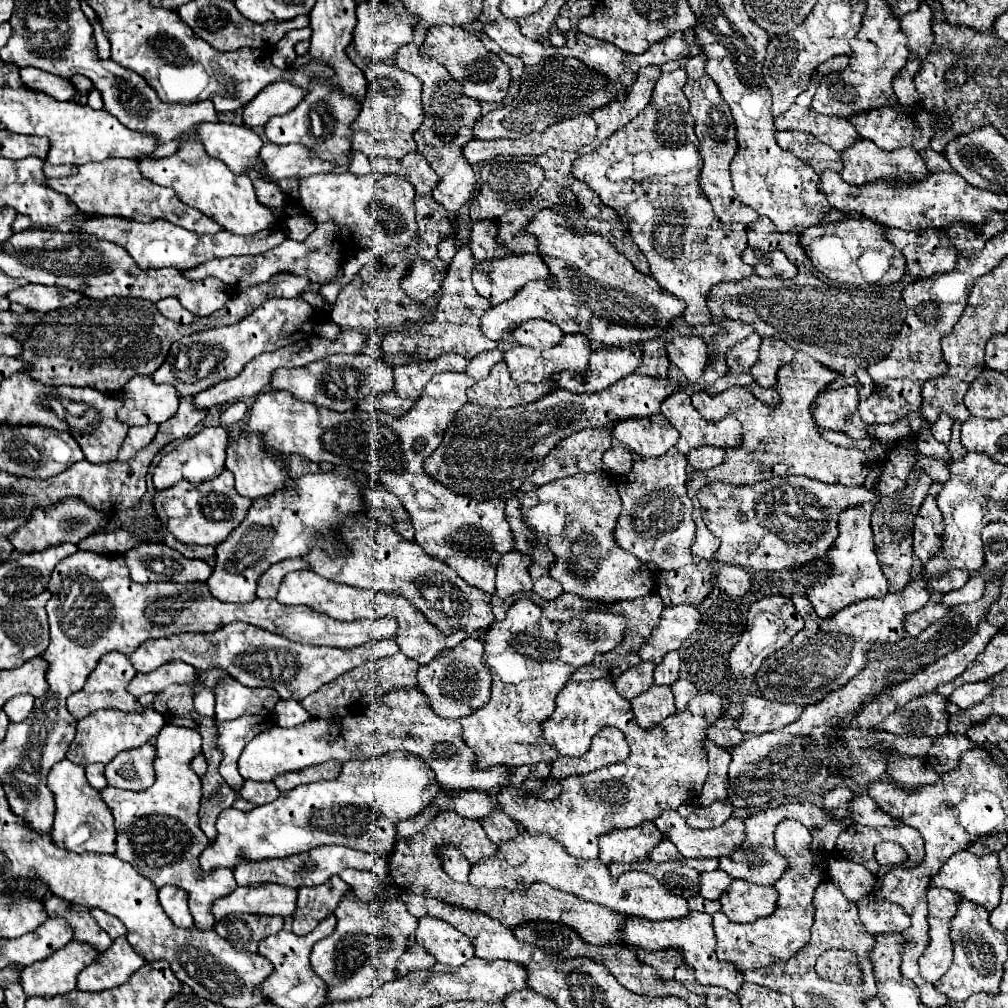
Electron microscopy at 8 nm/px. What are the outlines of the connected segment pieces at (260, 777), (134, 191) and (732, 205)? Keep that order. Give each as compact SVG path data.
M393 690L381 698L377 698L375 702L366 707L364 713L359 715L349 715L347 718L331 718L331 720L307 720L295 728L281 728L281 726L273 726L267 732L261 732L259 736L255 736L243 750L241 758L239 758L239 774L245 780L257 780L257 782L271 782L275 776L285 774L285 772L297 772L309 766L319 766L325 764L329 760L337 760L341 766L353 758L361 758L361 760L371 760L375 756L383 756L383 754L391 754L395 750L401 752L409 752L413 756L419 756L421 760L427 762L427 766L431 766L431 770L435 772L437 782L441 784L441 788L445 792L453 792L453 790L479 790L485 792L493 786L501 786L507 782L507 772L509 768L505 766L493 766L487 770L477 770L473 768L473 752L465 746L463 738L461 738L461 724L459 720L445 720L439 718L431 706L427 704L427 698L423 696L423 692L419 690Z
M109 158L103 162L91 162L79 168L75 176L67 178L47 178L47 184L51 190L67 196L81 212L85 214L103 214L103 216L127 216L137 222L151 222L151 220L167 220L171 224L177 224L185 230L197 232L197 234L213 234L221 232L219 224L211 220L209 216L203 216L203 212L195 208L187 208L171 188L163 188L153 184L151 180L143 178L135 160L125 158Z
M701 52L691 56L687 66L685 66L685 72L687 72L687 84L683 86L683 92L691 104L691 114L695 118L695 132L697 132L697 138L699 138L699 150L701 150L701 156L703 156L703 170L701 170L701 188L705 192L705 196L709 198L709 202L713 204L715 208L715 216L719 222L725 222L725 224L731 224L731 222L741 222L745 226L749 226L751 222L755 222L759 218L759 214L741 204L739 198L735 196L735 190L733 190L733 184L731 184L731 172L729 172L729 166L731 166L731 160L733 156L737 154L737 138L735 138L735 120L731 116L731 110L727 108L717 84L707 76L705 72L705 62L707 62L707 56L703 56Z

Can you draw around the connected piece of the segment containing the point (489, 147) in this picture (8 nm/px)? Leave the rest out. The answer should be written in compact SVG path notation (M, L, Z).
M471 140L463 146L463 155L471 165L475 165L499 154L509 154L509 146L511 140Z

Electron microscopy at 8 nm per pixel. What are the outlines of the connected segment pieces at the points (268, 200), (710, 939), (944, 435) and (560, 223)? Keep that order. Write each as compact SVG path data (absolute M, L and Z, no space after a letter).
M251 176L253 184L255 184L255 194L257 200L269 208L281 208L285 202L285 194L281 192L281 188L273 182L265 182L263 178L259 180L259 176Z
M689 912L685 918L673 918L673 920L663 920L663 922L651 922L645 918L631 916L625 922L625 940L629 946L641 946L645 950L661 950L661 948L683 948L685 962L695 970L695 978L699 984L705 986L721 986L731 992L737 992L743 984L743 974L735 970L731 962L721 962L715 954L715 932L711 924L711 916L703 912Z
M943 414L943 416L939 416L939 420L931 426L931 432L935 434L935 438L937 438L939 442L949 444L949 440L951 440L951 424L953 424L953 420L951 420L947 414Z
M551 208L541 210L527 224L525 234L531 234L537 238L537 248L539 248L543 262L549 268L549 278L533 280L531 284L525 284L523 288L519 288L519 292L511 300L499 306L493 306L489 312L481 316L483 334L491 336L491 340L499 340L515 324L541 318L551 324L557 324L563 330L563 334L581 332L589 340L599 342L603 346L625 346L627 342L637 344L637 342L647 342L659 336L659 328L665 328L675 316L683 314L685 304L679 298L671 296L669 292L659 290L659 284L651 276L637 272L633 264L607 242L607 238L593 234L593 232L575 232L571 224L567 224L567 218L561 216L559 212Z

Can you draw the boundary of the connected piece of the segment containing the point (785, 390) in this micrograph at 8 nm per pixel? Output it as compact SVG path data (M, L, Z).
M797 352L795 358L779 368L775 390L779 392L779 404L769 406L753 396L747 386L731 386L717 396L709 396L705 392L695 392L691 396L693 406L707 418L721 418L721 414L733 414L743 426L743 446L727 448L727 458L721 466L715 466L705 472L693 472L687 480L687 496L693 502L693 522L697 526L695 542L691 544L691 552L705 560L711 560L719 548L719 540L703 526L701 508L695 492L703 484L711 482L729 482L729 484L755 484L761 480L769 480L771 476L807 476L825 484L843 484L843 486L859 486L863 484L865 476L869 474L869 460L867 454L855 446L843 448L827 442L813 422L809 414L811 402L815 396L837 380L839 372L819 364L805 352Z

